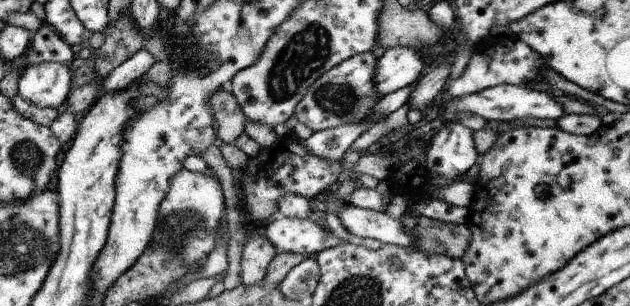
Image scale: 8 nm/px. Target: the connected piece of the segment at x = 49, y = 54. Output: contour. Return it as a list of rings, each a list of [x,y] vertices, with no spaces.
[[[42,25],[35,33],[34,41],[29,46],[27,54],[24,54],[22,69],[36,62],[64,62],[77,64],[74,52],[70,44],[66,44],[60,34],[52,26]]]

